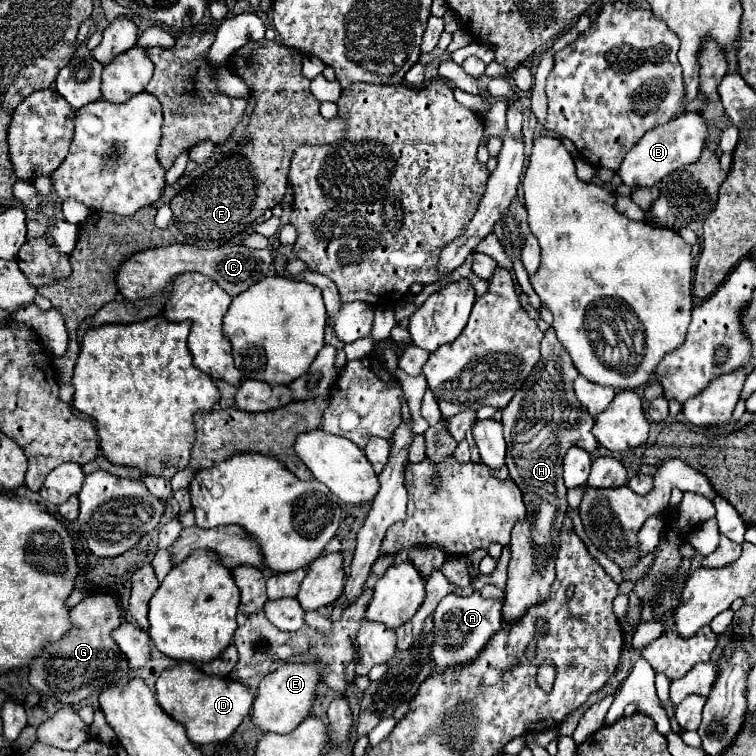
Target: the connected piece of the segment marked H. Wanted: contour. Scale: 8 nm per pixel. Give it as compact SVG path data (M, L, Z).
M554 329L544 335L540 355L544 361L550 355L558 355L560 365L536 365L532 375L528 375L520 391L516 391L508 407L502 411L504 437L508 445L506 467L510 471L510 479L520 487L526 503L526 519L516 523L510 541L512 557L508 565L508 585L504 591L506 601L502 607L504 621L508 623L520 619L528 607L546 601L554 581L558 535L568 511L566 487L562 481L562 457L570 447L582 447L586 451L594 451L598 447L596 437L592 435L594 419L584 411L584 405L574 395L572 383L578 377L578 371L568 351L564 351L562 343L556 339Z

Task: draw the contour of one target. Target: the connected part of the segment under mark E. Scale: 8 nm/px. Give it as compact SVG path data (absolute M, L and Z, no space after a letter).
M284 663L274 673L268 673L260 685L256 699L252 703L252 723L262 731L272 733L286 733L292 731L302 719L310 713L314 701L316 701L316 689L318 689L318 667L314 663Z

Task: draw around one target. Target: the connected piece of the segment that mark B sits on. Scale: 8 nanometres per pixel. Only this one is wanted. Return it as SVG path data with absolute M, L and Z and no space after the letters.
M684 111L676 119L648 131L636 143L636 147L624 157L624 161L618 169L618 175L630 187L652 187L662 177L670 175L672 171L680 169L682 165L698 161L702 155L702 149L706 147L706 137L708 137L708 123L700 115L700 111Z

